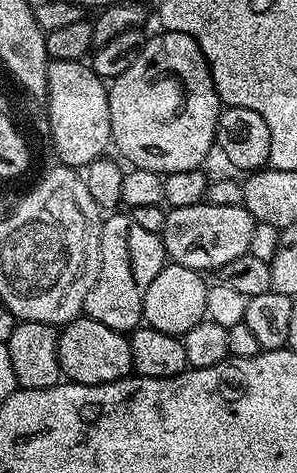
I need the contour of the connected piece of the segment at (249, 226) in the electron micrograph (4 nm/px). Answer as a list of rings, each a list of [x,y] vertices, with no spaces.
[[[202,201],[186,207],[175,207],[165,212],[165,224],[161,230],[161,243],[172,262],[192,271],[220,272],[227,261],[249,254],[251,235],[255,233],[257,220],[244,205],[211,205]]]

